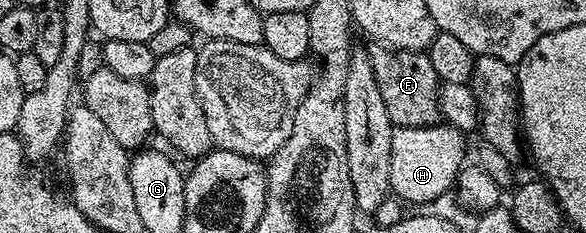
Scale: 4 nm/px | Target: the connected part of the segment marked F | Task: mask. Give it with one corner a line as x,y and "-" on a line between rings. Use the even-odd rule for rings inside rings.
376,46
370,52
374,66
374,78
378,78
378,90
382,94
382,102
386,104
386,114
390,114
393,125
398,128
423,128
426,124
437,123
440,115
440,86
438,74
434,74
434,66
428,58
427,51
397,52
383,46

